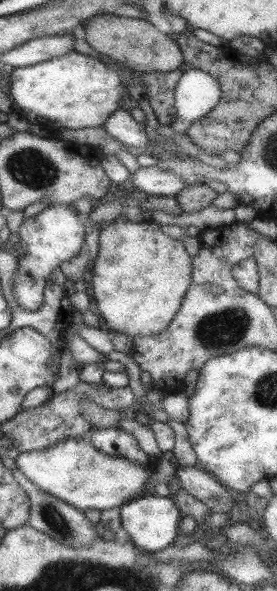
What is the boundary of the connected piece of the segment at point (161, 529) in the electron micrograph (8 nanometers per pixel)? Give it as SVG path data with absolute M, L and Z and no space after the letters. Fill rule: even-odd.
M144 495L124 503L120 507L122 531L134 546L143 551L155 552L172 545L180 536L179 526L182 513L170 496Z

